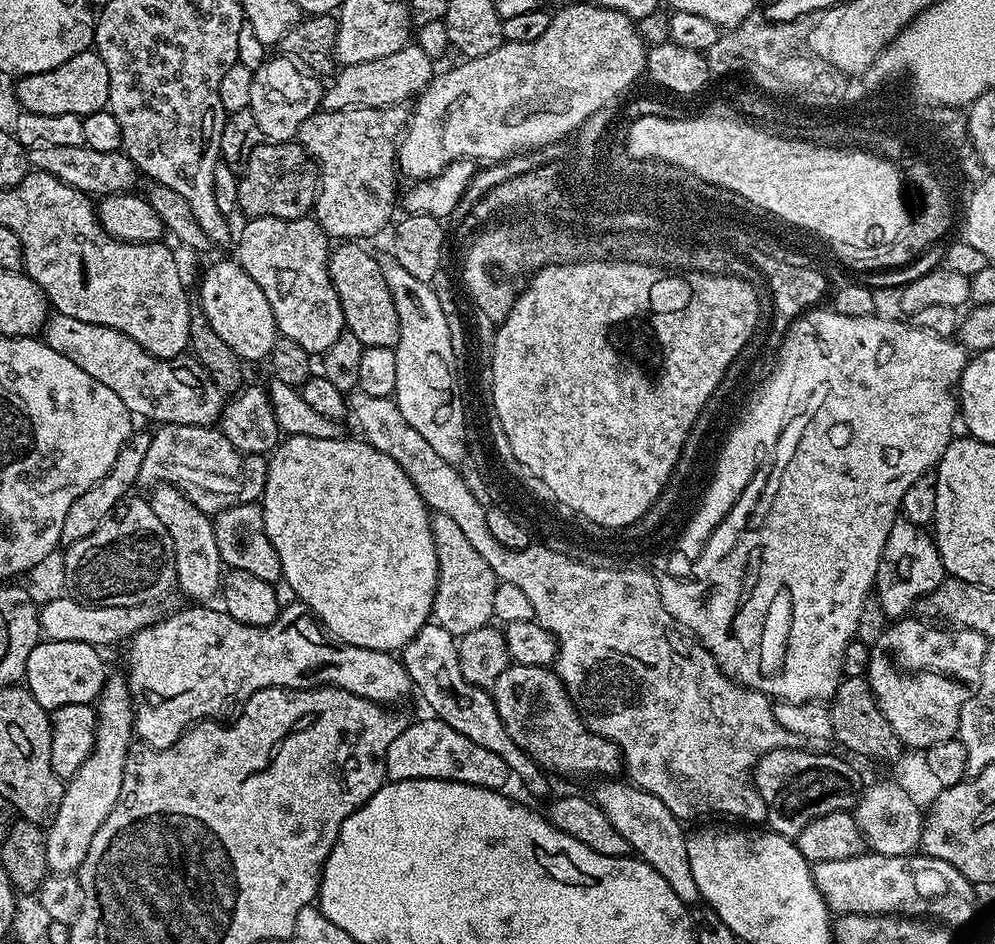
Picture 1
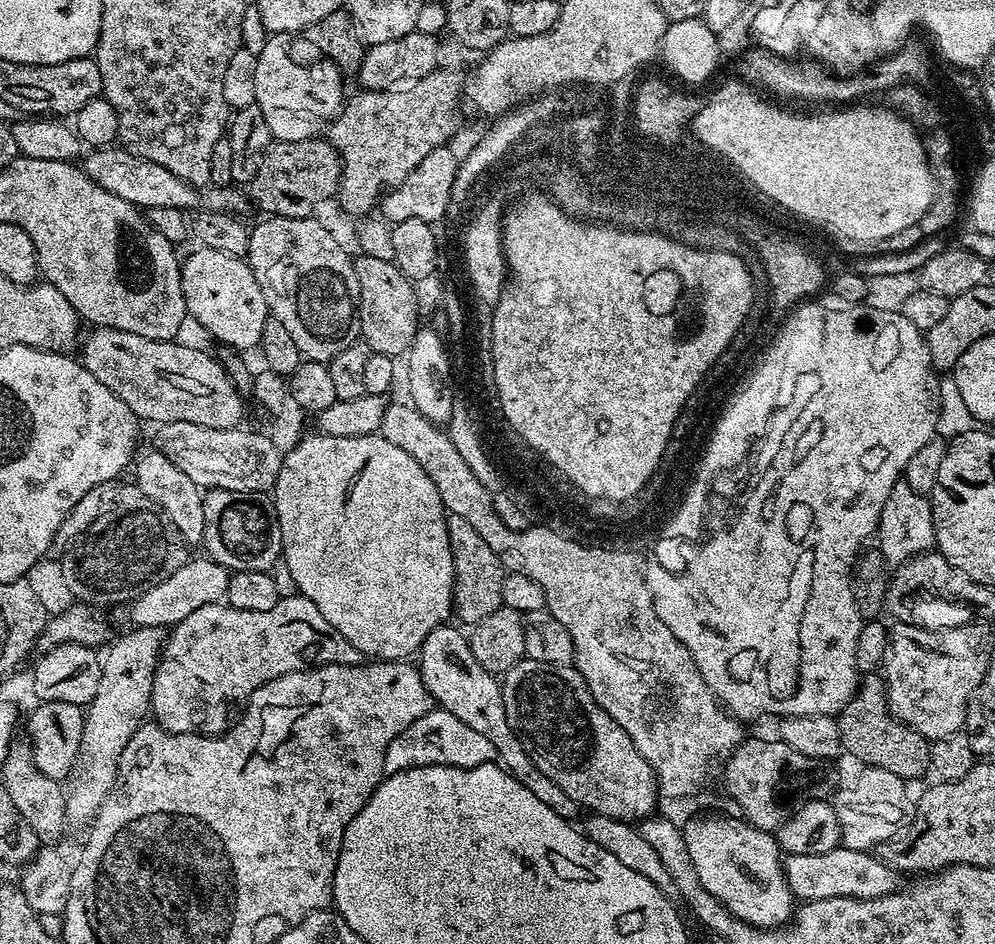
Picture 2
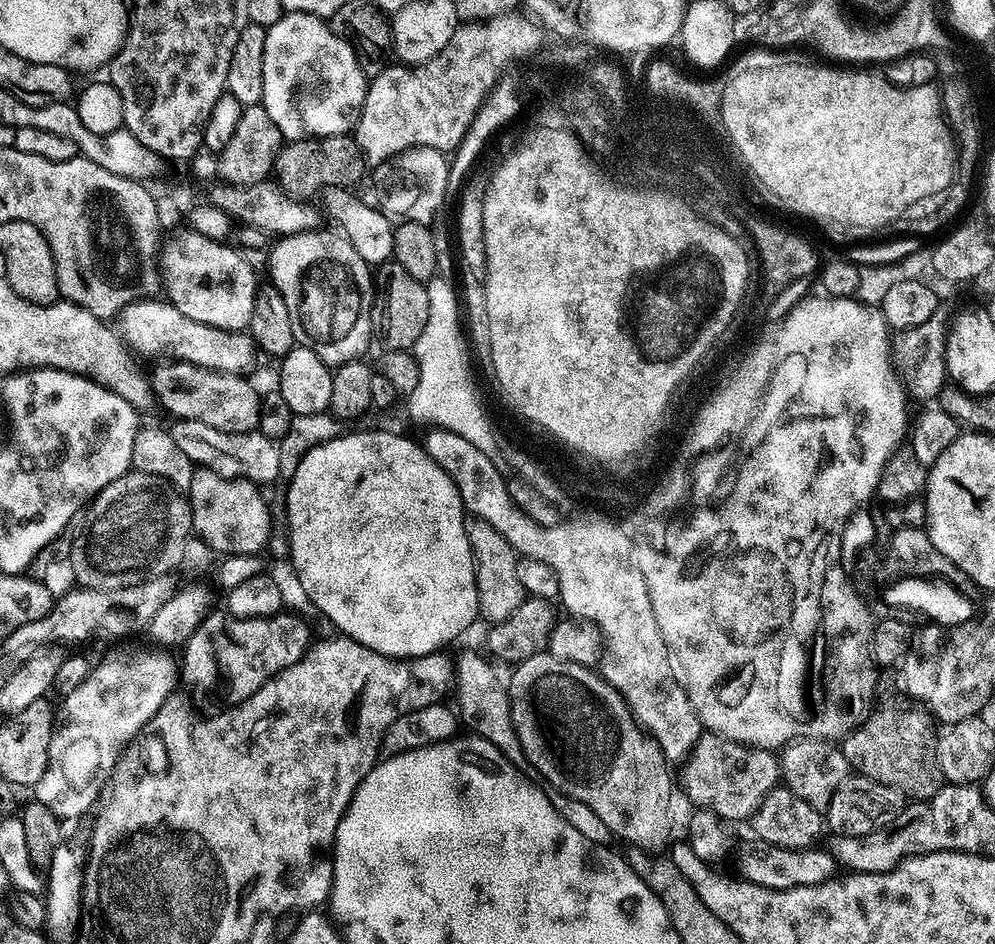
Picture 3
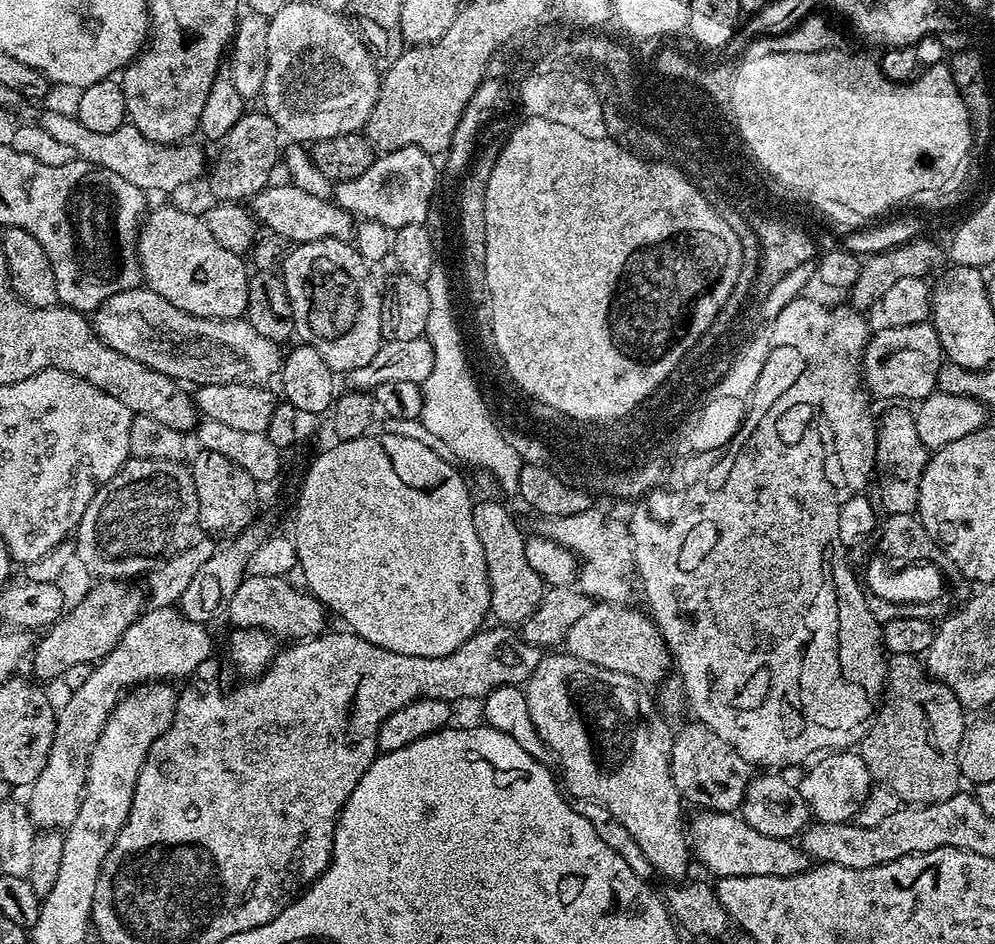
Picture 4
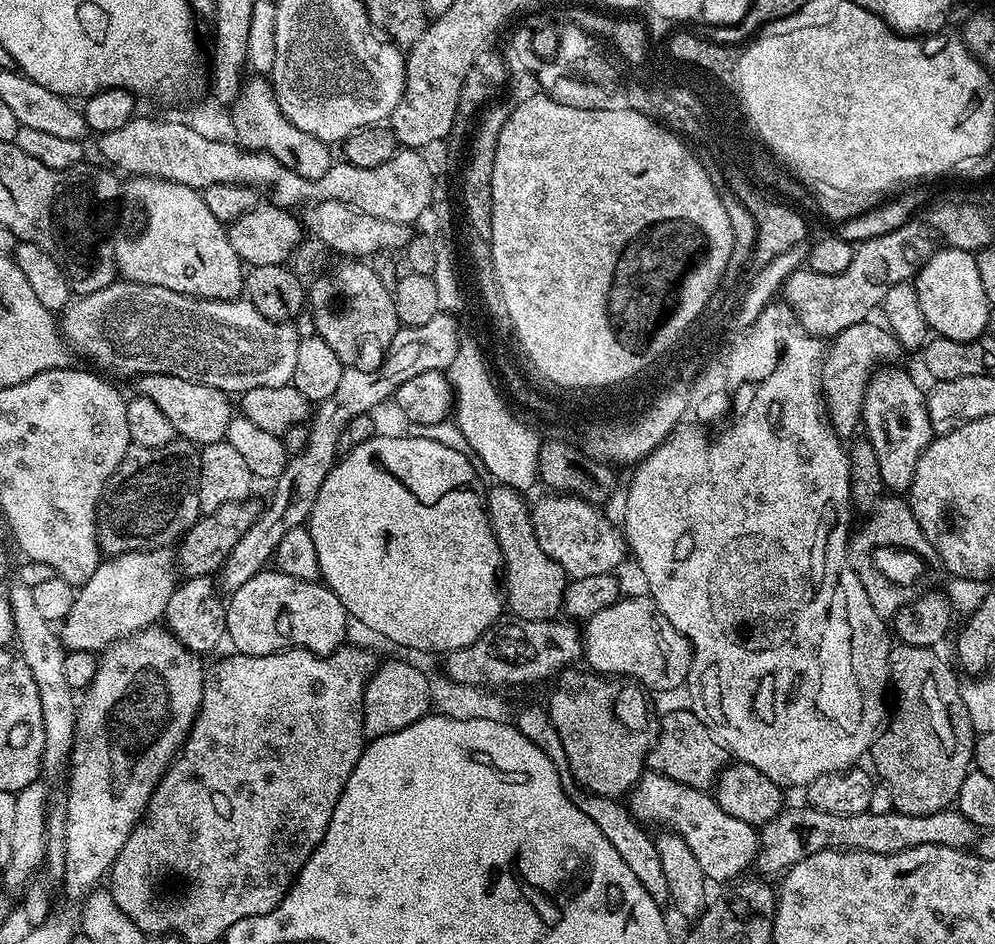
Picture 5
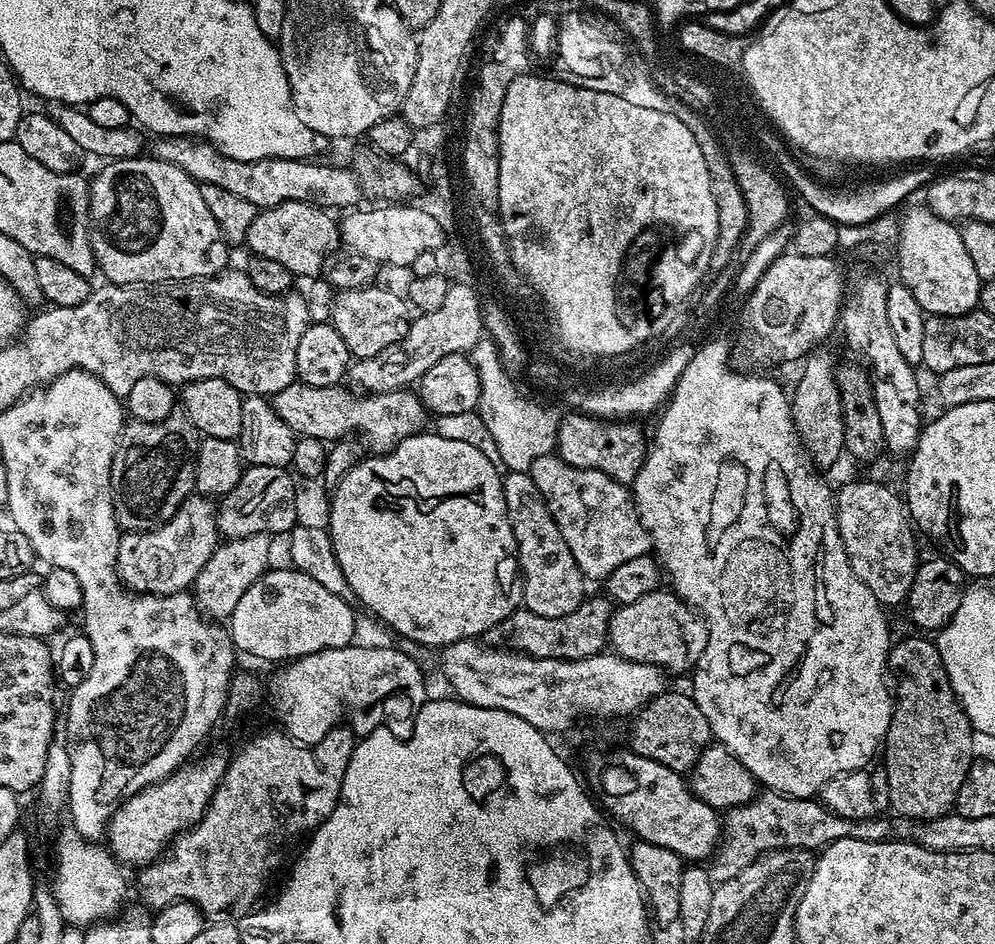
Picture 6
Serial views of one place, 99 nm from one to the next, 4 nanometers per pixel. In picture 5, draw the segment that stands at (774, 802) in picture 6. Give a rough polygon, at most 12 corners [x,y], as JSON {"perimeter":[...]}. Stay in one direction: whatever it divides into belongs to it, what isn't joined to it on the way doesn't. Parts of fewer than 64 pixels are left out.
{"perimeter":[[785,807],[759,829],[755,867],[783,874],[822,850],[971,849],[955,807],[915,816]]}

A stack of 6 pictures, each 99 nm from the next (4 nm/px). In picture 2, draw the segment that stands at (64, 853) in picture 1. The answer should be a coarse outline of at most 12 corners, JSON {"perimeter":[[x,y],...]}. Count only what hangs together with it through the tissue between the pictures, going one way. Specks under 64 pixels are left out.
{"perimeter":[[162,628],[117,635],[86,705],[66,788],[72,826],[95,820],[122,750],[150,716]]}

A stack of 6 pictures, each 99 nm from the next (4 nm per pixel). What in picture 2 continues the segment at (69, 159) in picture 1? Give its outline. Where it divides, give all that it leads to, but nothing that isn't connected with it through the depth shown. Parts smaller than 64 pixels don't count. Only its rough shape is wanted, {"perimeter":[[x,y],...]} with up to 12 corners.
{"perimeter":[[123,146],[89,151],[84,172],[141,210],[244,214],[236,186],[188,184]]}

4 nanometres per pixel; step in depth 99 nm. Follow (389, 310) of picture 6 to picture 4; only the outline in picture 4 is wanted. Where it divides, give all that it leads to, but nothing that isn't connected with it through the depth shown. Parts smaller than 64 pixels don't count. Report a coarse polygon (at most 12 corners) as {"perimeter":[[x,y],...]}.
{"perimeter":[[347,240],[295,245],[295,339],[333,373],[386,340],[385,297]]}

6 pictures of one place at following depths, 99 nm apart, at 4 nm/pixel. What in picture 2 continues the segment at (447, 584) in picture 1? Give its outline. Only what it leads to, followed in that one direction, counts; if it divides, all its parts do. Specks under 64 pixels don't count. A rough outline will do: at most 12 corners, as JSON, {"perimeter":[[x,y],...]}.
{"perimeter":[[449,515],[454,612],[471,626],[502,607],[506,569],[466,518]]}

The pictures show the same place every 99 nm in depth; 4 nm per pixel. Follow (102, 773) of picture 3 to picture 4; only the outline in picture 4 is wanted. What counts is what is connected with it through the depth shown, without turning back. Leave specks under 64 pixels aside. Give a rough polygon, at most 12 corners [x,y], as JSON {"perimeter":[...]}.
{"perimeter":[[145,611],[71,689],[42,774],[38,830],[78,814],[88,756],[116,703],[209,659],[205,625]]}

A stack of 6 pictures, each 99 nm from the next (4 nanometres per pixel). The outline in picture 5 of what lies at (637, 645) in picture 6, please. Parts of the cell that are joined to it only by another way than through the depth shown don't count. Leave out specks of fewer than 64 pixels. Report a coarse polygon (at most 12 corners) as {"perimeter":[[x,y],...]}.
{"perimeter":[[628,596],[582,628],[597,674],[683,689],[692,644],[651,596]]}

